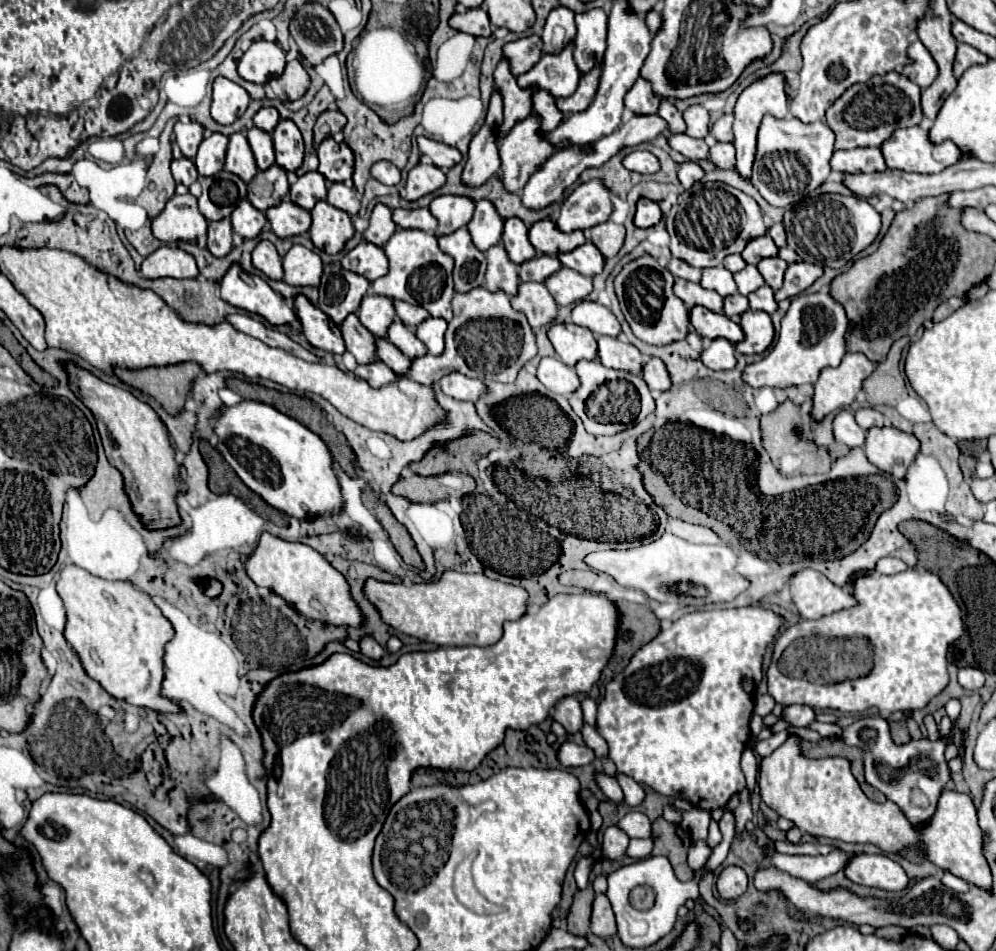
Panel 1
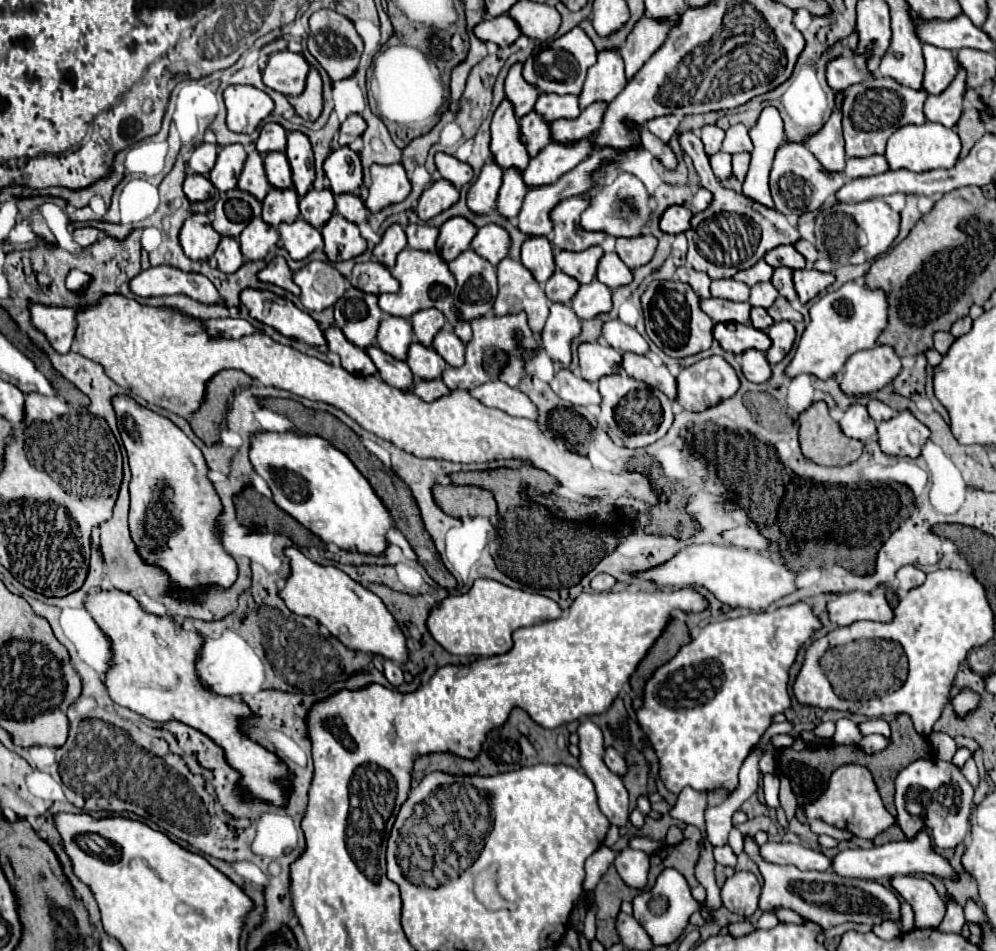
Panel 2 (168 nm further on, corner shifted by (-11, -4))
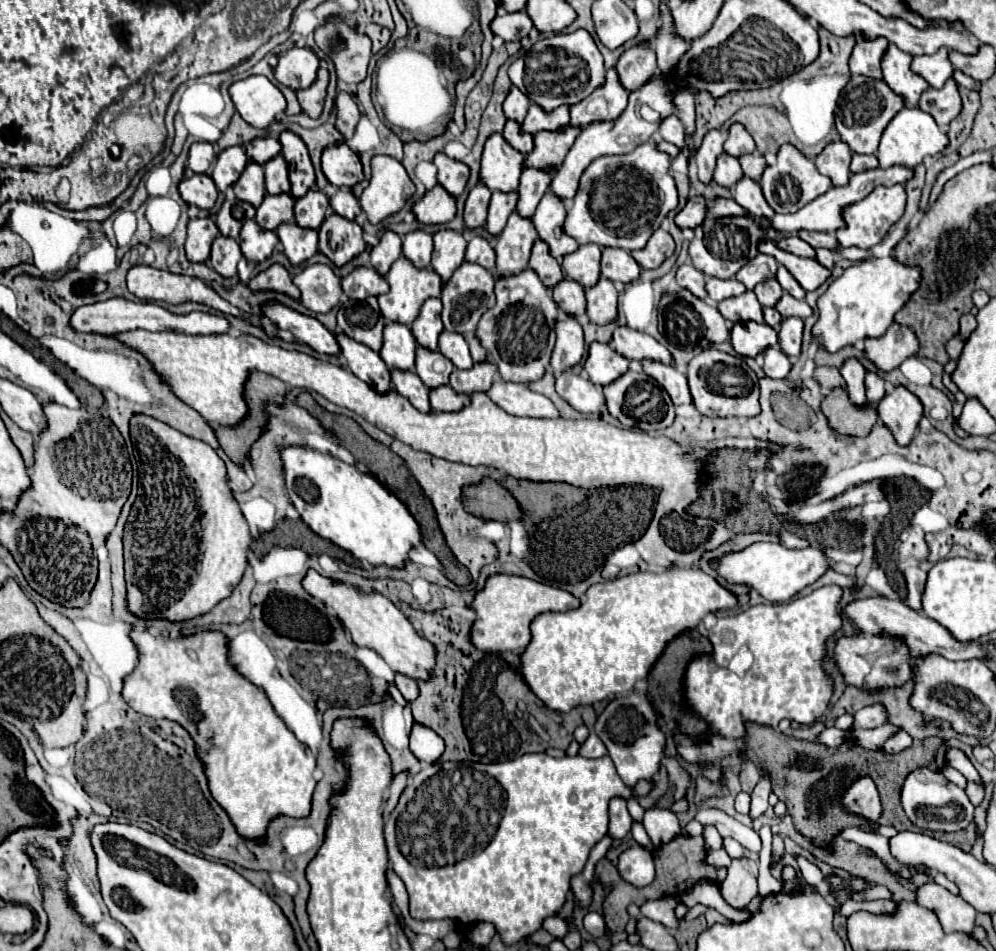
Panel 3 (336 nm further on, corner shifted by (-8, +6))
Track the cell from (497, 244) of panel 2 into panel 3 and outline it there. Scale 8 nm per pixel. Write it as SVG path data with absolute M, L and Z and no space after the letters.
M473 236L469 240L469 244L467 244L465 260L471 260L475 264L481 264L487 270L493 270L495 268L495 262L497 262L497 256L495 256L495 250L489 244L489 240L485 240L481 236Z

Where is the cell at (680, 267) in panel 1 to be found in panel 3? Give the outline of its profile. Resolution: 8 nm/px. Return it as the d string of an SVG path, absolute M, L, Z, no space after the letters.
M685 262L685 264L681 264L681 266L677 268L677 282L679 282L679 286L683 286L683 288L691 290L697 298L705 300L709 306L711 306L711 304L715 304L715 302L709 298L707 290L705 290L707 276L705 276L703 272L699 272L693 264Z

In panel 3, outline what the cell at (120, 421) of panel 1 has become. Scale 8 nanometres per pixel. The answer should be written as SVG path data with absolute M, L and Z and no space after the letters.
M133 414L129 422L139 488L125 524L125 580L129 610L143 618L189 620L209 612L239 584L251 546L249 526L227 486L227 472L217 452L203 440L191 438L147 414Z

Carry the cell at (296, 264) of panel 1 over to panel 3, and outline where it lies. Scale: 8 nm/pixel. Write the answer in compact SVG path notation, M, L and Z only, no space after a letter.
M313 264L303 268L293 282L301 290L301 302L311 312L329 312L341 294L341 278L327 264Z

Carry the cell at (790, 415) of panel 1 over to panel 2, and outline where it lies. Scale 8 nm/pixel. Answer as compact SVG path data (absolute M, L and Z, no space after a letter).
M814 402L808 410L800 414L800 446L808 460L814 460L824 466L844 466L860 458L864 444L842 434L842 428L836 420L832 420L826 402Z

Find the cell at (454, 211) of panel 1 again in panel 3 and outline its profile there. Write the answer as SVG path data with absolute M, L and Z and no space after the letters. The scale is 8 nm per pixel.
M439 230L433 238L435 238L435 250L431 268L439 272L443 280L447 280L447 276L451 276L451 272L455 272L455 268L459 268L459 264L465 258L467 240L463 232L457 230Z

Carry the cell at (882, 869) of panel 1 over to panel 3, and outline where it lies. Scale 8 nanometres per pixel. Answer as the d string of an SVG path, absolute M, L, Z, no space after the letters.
M927 882L917 888L917 904L937 914L945 932L971 934L975 924L975 908L971 908L961 896L953 896L935 882Z

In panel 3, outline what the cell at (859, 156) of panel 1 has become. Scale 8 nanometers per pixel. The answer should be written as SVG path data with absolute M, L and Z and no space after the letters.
M853 154L851 172L863 172L867 168L877 168L879 160L875 154Z

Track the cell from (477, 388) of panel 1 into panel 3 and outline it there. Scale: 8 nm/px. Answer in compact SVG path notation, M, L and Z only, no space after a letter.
M499 376L493 380L491 388L485 394L499 408L515 416L531 416L531 418L557 418L559 416L557 408L547 396L529 390L529 386L525 384L505 382Z

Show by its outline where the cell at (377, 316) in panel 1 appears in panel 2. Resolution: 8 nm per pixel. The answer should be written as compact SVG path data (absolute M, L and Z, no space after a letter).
M386 316L380 322L378 330L378 346L390 354L396 360L406 360L408 358L408 348L414 342L414 332L410 326L410 320L406 318L394 318Z

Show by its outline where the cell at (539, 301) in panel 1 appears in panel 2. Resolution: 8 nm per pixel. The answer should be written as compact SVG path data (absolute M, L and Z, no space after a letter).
M552 304L542 332L542 344L554 362L572 362L572 340L580 336L580 320L568 304Z

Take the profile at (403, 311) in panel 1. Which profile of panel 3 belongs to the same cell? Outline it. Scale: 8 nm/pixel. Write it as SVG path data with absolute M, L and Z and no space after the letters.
M427 298L419 310L417 320L411 324L411 332L417 344L421 344L427 350L437 350L437 336L443 330L439 312L441 312L439 298Z

